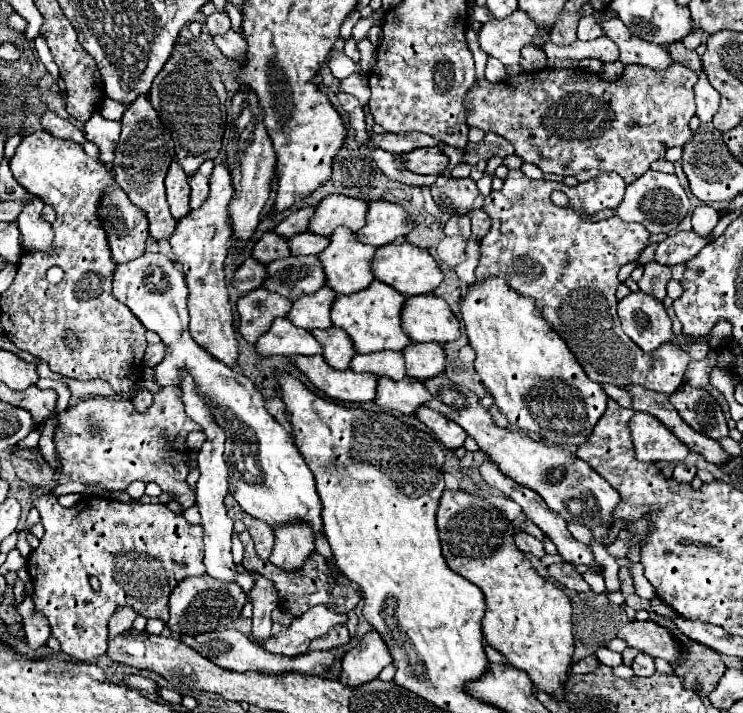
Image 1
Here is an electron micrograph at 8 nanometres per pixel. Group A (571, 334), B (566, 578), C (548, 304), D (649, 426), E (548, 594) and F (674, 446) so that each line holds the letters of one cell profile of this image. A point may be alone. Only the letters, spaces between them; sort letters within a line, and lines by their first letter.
A C
B
D F
E

